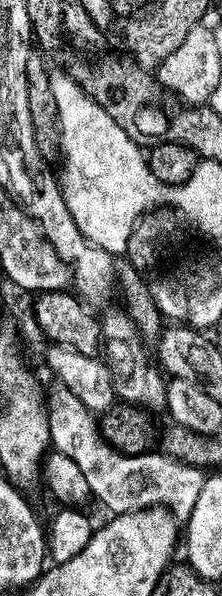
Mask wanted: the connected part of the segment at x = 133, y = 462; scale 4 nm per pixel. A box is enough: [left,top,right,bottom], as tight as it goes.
[47,386,204,518]

